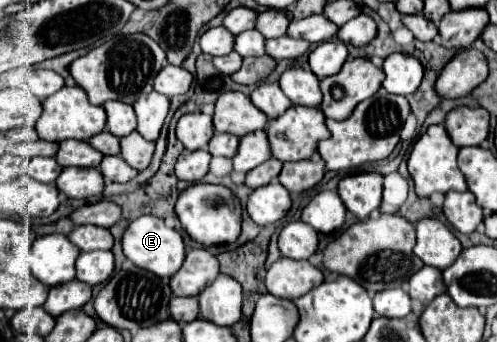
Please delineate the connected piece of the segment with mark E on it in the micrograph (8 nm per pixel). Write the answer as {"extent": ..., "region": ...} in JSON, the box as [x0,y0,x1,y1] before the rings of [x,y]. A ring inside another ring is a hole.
{"extent":[123,215,185,277],"region":[[[143,215],[135,221],[129,223],[129,227],[123,233],[123,253],[129,261],[133,261],[135,265],[139,265],[141,269],[147,269],[151,273],[155,273],[157,277],[171,277],[181,269],[181,263],[185,259],[185,245],[183,245],[183,237],[175,231],[169,229],[163,219],[155,217],[155,215]]]}

